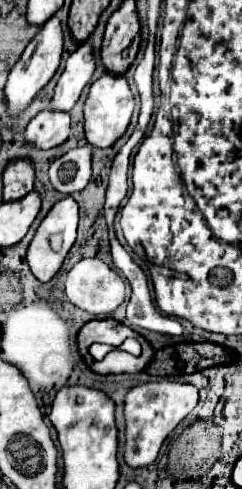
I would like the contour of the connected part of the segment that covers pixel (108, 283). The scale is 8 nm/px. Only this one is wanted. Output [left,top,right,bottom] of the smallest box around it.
[66,257,124,315]

